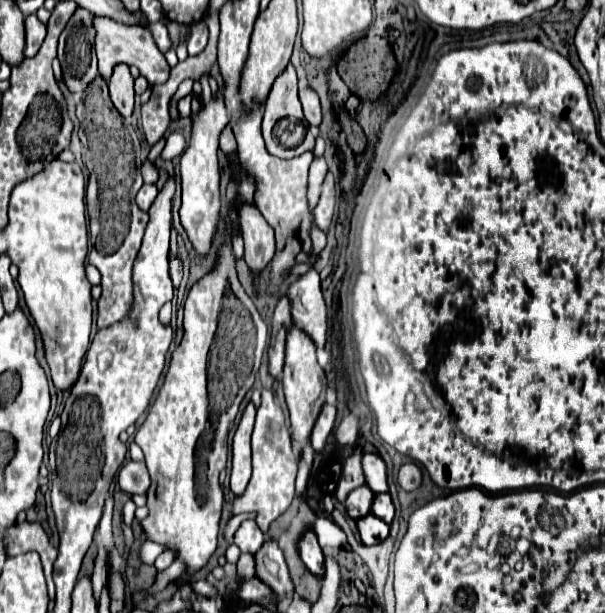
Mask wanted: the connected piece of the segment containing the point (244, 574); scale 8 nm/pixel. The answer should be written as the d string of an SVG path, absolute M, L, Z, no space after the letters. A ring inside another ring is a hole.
M241 554L241 556L239 556L239 562L237 562L237 574L239 574L243 580L251 580L251 578L257 576L255 572L257 572L255 556L253 556L253 554Z

